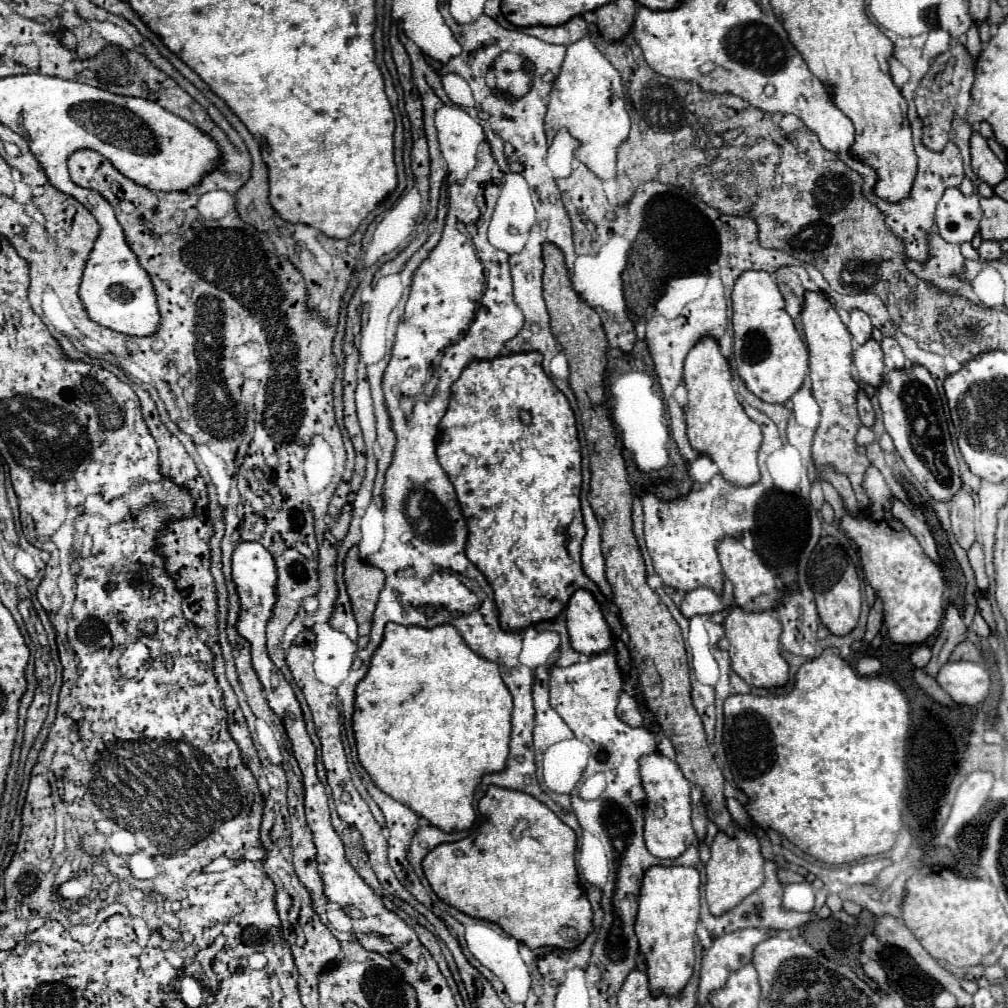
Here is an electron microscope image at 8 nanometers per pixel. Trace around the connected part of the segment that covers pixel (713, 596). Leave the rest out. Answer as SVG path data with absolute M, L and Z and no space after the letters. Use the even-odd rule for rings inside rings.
M699 587L699 589L693 589L685 595L679 609L681 609L683 617L691 619L695 615L713 615L717 611L723 611L725 605L723 605L723 599L715 591Z

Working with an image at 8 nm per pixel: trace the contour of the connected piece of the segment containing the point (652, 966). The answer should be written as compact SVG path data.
M695 867L647 869L639 895L637 937L645 957L653 995L677 997L689 983L695 967L695 925L699 921L699 871Z

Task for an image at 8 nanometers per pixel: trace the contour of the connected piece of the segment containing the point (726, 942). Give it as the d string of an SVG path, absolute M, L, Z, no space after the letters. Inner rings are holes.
M753 927L717 937L713 941L713 947L703 951L699 1001L709 1001L709 995L713 991L725 987L725 981L733 971L741 969L743 965L749 965L755 947L767 937L771 937L771 933Z

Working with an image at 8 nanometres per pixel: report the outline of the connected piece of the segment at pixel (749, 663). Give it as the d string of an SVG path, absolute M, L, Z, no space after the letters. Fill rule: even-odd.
M733 607L729 617L723 621L725 637L729 641L731 669L753 687L775 689L789 683L789 665L781 655L781 623L773 613L745 613Z

